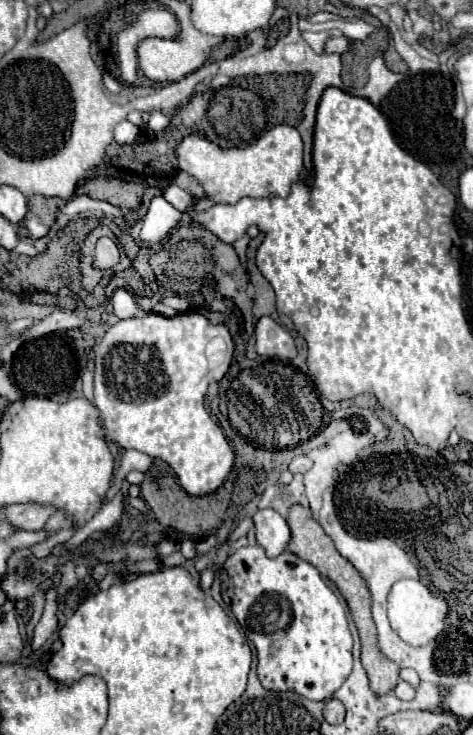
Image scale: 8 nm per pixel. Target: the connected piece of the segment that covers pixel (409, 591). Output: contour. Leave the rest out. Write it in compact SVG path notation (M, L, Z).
M400 580L392 586L388 596L388 618L394 632L410 646L426 646L430 640L436 640L444 630L444 618L448 604L442 596L434 596L428 586L420 580Z

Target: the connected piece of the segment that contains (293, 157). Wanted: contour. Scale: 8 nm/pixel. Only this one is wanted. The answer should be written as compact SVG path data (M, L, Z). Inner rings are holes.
M284 124L274 126L248 150L246 148L222 150L210 140L200 138L198 134L190 134L176 146L176 154L180 170L192 174L204 188L206 196L198 198L198 204L194 206L196 212L204 212L204 208L212 208L212 204L236 204L244 196L286 198L290 194L290 186L300 178L300 172L304 168L300 132Z

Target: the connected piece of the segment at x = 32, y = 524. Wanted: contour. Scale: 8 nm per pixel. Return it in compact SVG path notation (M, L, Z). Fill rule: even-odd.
M18 504L4 508L10 526L14 526L16 530L40 530L54 512L56 508L40 504Z

